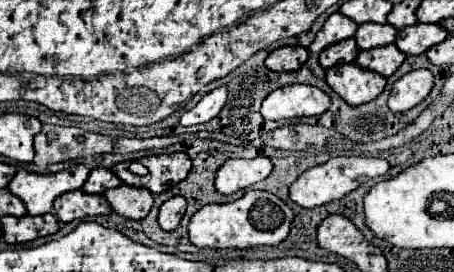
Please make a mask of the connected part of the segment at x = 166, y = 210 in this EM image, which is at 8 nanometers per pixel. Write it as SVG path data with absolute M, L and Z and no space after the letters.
M176 196L176 198L170 198L166 200L162 206L160 206L160 214L158 214L158 222L164 230L174 230L180 222L180 218L184 216L184 210L186 210L186 202L184 198Z

